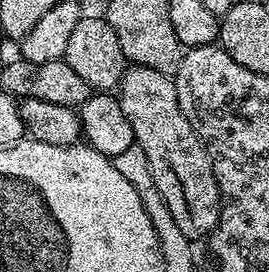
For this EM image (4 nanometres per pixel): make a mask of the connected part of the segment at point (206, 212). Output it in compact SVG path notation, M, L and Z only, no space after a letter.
M126 66L119 84L119 98L123 105L123 113L127 113L127 121L131 121L134 140L147 153L147 161L151 169L151 177L155 181L155 189L167 201L167 209L171 209L171 217L175 217L175 225L191 241L198 241L212 236L221 220L221 190L215 181L213 166L209 155L202 145L200 137L191 129L183 109L179 109L176 82L170 76L159 73L156 69L146 67Z

